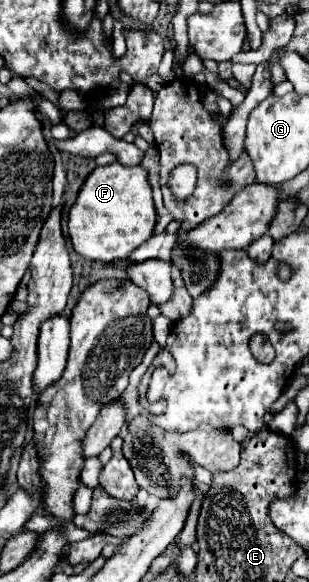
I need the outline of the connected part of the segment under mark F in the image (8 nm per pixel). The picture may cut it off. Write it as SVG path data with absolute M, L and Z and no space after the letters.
M113 162L105 168L95 168L83 182L75 204L69 210L69 240L73 250L97 262L113 262L127 258L137 246L149 240L155 228L157 216L151 196L151 186L147 184L147 170L141 166L123 166Z

